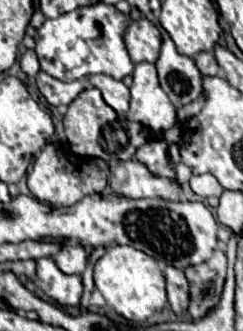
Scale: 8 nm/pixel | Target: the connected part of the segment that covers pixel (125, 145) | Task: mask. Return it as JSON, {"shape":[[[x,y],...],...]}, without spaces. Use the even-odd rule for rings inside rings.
{"shape":[[[86,89],[82,95],[78,95],[68,105],[68,111],[64,115],[64,131],[66,131],[68,147],[74,155],[104,159],[104,161],[108,161],[108,159],[132,159],[140,145],[158,137],[156,133],[142,127],[140,123],[126,121],[124,117],[118,117],[118,113],[106,105],[106,101],[102,99],[102,93],[98,89]]]}

